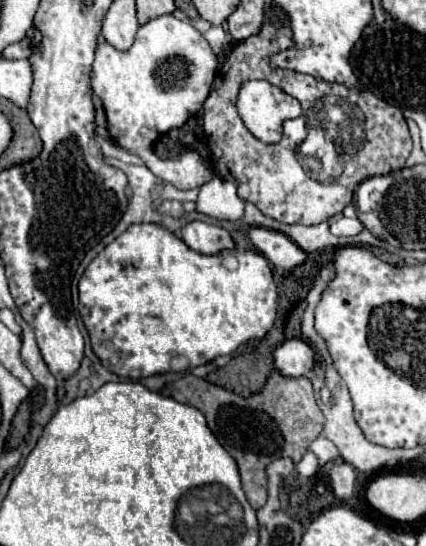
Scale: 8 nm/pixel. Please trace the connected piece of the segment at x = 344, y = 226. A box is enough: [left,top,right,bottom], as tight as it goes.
[330,217,364,236]

